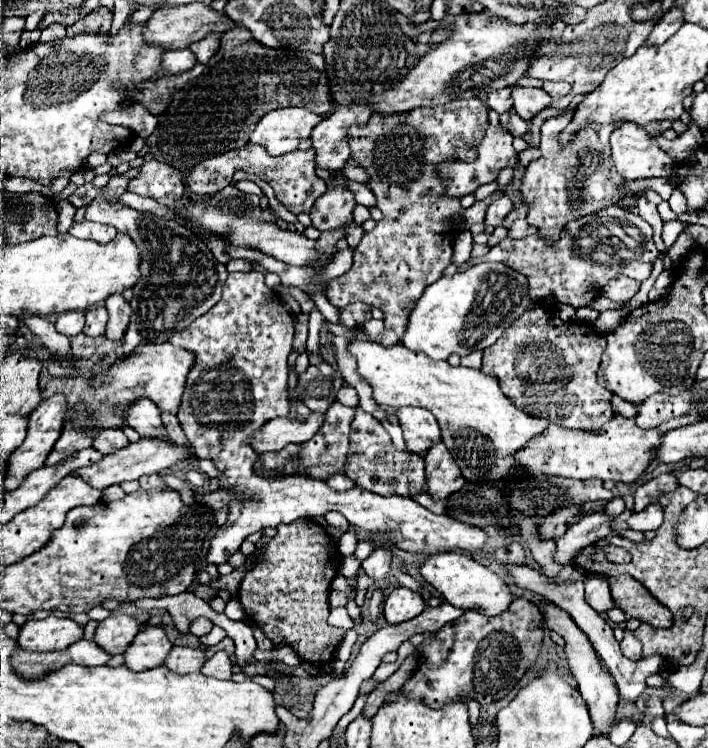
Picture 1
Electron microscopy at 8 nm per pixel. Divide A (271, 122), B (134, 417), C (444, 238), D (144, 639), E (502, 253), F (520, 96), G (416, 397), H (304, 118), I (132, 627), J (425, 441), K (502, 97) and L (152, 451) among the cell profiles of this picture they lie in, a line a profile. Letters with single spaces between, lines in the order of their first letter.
A H
B
C
D
E
F
G
I
J
K
L

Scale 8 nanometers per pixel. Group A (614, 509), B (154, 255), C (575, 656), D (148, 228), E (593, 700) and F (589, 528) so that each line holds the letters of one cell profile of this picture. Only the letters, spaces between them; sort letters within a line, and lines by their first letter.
A
B D
C E
F

